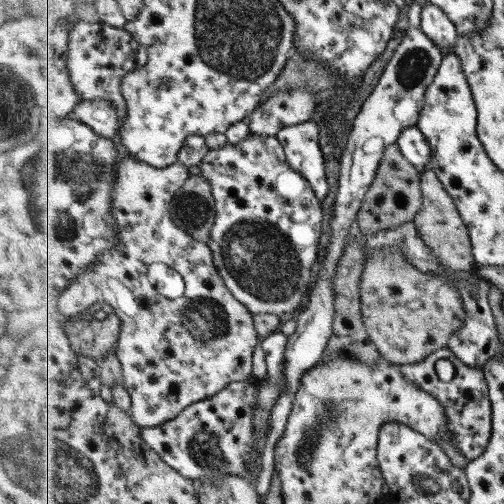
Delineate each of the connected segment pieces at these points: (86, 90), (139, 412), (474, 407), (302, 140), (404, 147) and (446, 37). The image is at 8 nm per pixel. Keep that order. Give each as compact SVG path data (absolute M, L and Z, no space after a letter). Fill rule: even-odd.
M73 19L68 46L68 69L82 100L110 100L117 109L120 126L127 120L127 101L122 93L124 76L148 65L148 48L131 32L110 24Z
M127 154L123 162L116 168L116 173L116 185L114 186L112 194L112 198L114 198L112 200L112 216L115 217L116 226L118 226L120 232L120 243L117 243L113 250L107 251L104 255L99 256L100 259L97 259L96 263L91 263L88 266L88 271L83 271L80 275L76 276L76 279L72 282L72 286L59 295L55 310L51 315L70 321L80 313L86 312L87 308L89 308L91 304L95 304L95 302L107 303L114 309L116 315L121 319L121 322L123 322L121 325L121 338L119 338L115 352L111 352L100 364L110 378L119 376L119 379L124 382L132 399L132 408L129 412L133 420L143 429L153 428L176 419L177 416L180 416L193 404L197 404L206 399L212 399L213 396L216 396L217 392L221 392L221 390L227 388L232 382L241 382L251 379L254 376L253 356L256 354L256 349L261 342L261 337L259 333L257 333L253 313L248 309L247 305L237 300L236 296L233 296L233 293L229 290L228 285L224 281L224 277L220 275L220 271L216 267L212 248L208 245L207 241L199 240L193 236L191 232L188 232L187 229L181 227L181 225L177 225L175 219L173 219L171 206L178 192L181 191L184 184L188 182L188 178L191 177L191 174L189 174L189 166L182 162L177 162L165 168L155 168L152 164ZM155 262L163 262L163 264L171 266L171 268L175 268L175 270L179 270L179 272L185 276L184 282L187 282L187 290L185 290L185 294L183 294L181 298L171 300L171 298L159 294L159 290L149 282L147 270L149 270L149 266L155 264Z
M447 347L433 352L427 359L419 363L399 365L399 369L404 372L407 380L419 384L421 389L431 394L445 407L445 414L448 416L448 430L452 432L452 436L456 436L460 451L469 457L470 461L481 456L490 443L493 430L492 402L483 370L480 367L467 366ZM441 359L450 361L456 369L455 375L450 381L443 382L437 376L435 364Z
M313 121L285 127L276 136L284 146L288 163L300 172L312 185L317 198L323 200L329 194L329 180L325 172L325 158L319 144L319 128Z
M415 125L401 133L397 142L405 158L420 170L428 170L432 162L432 148L428 137Z
M429 2L423 3L421 30L444 50L453 50L460 34L453 22L441 8Z

